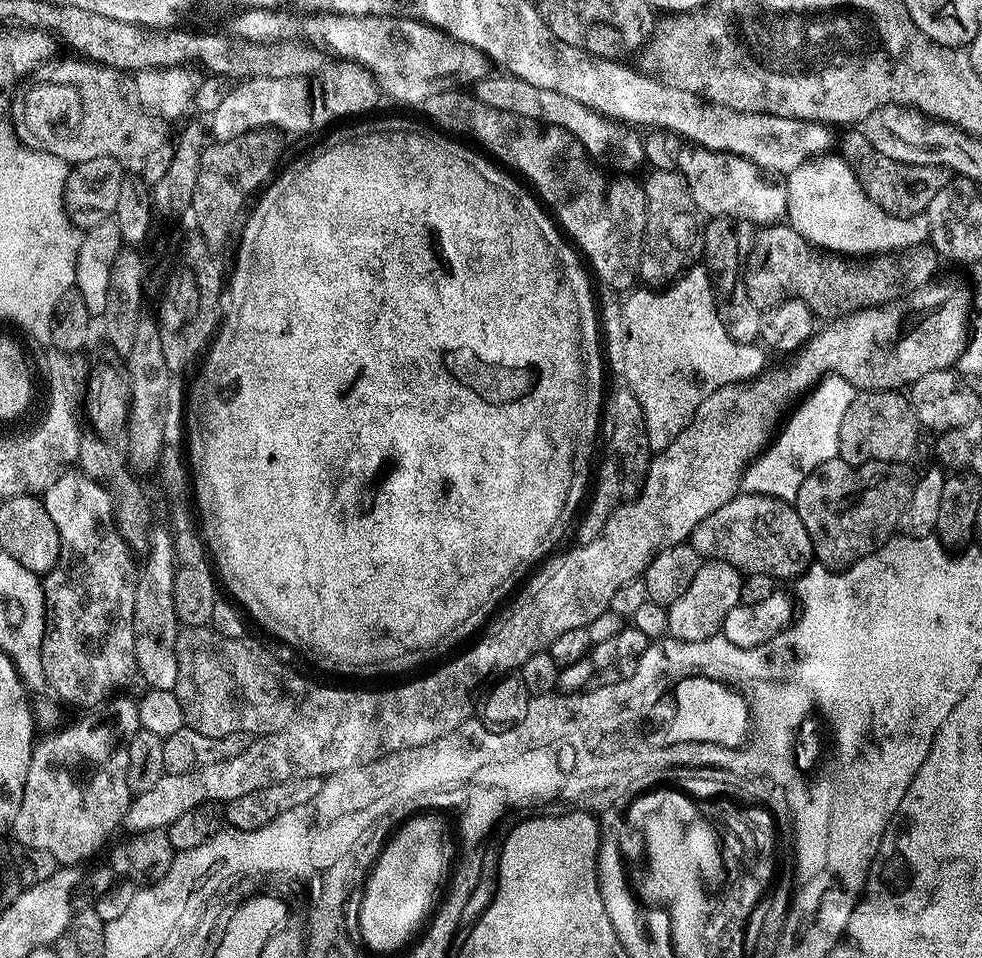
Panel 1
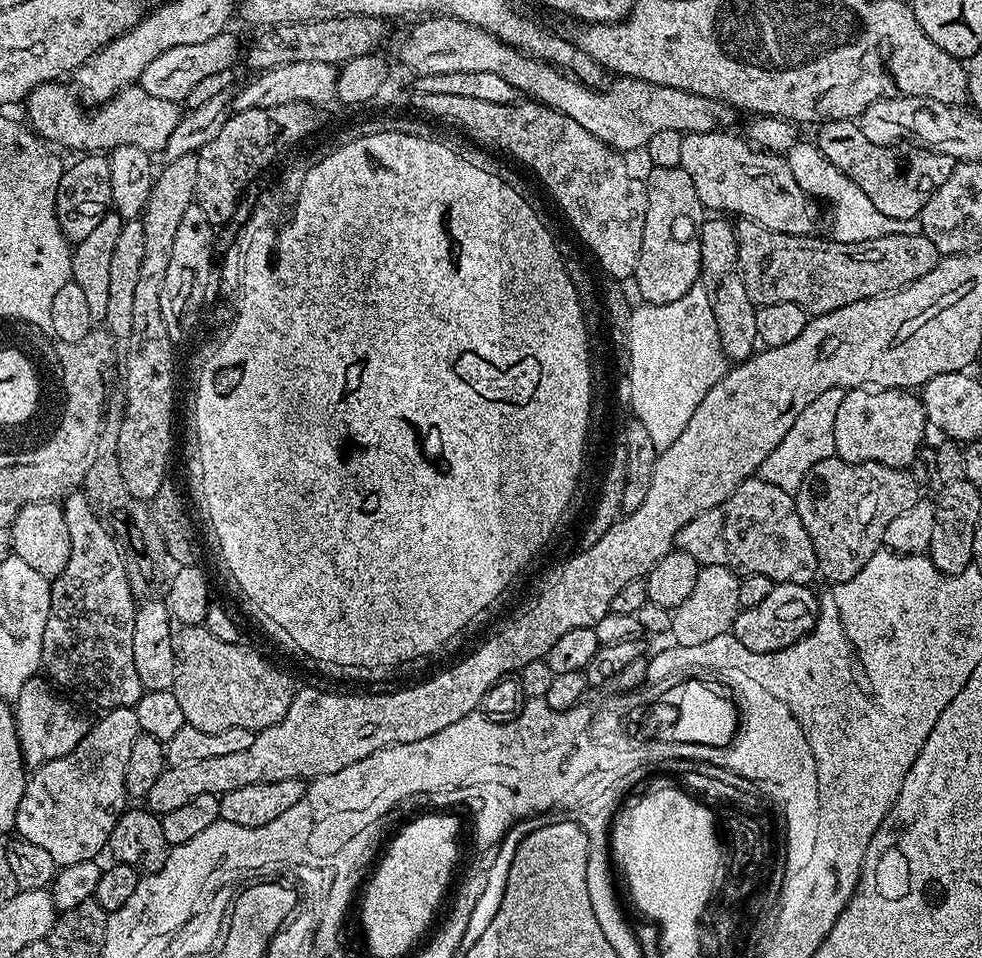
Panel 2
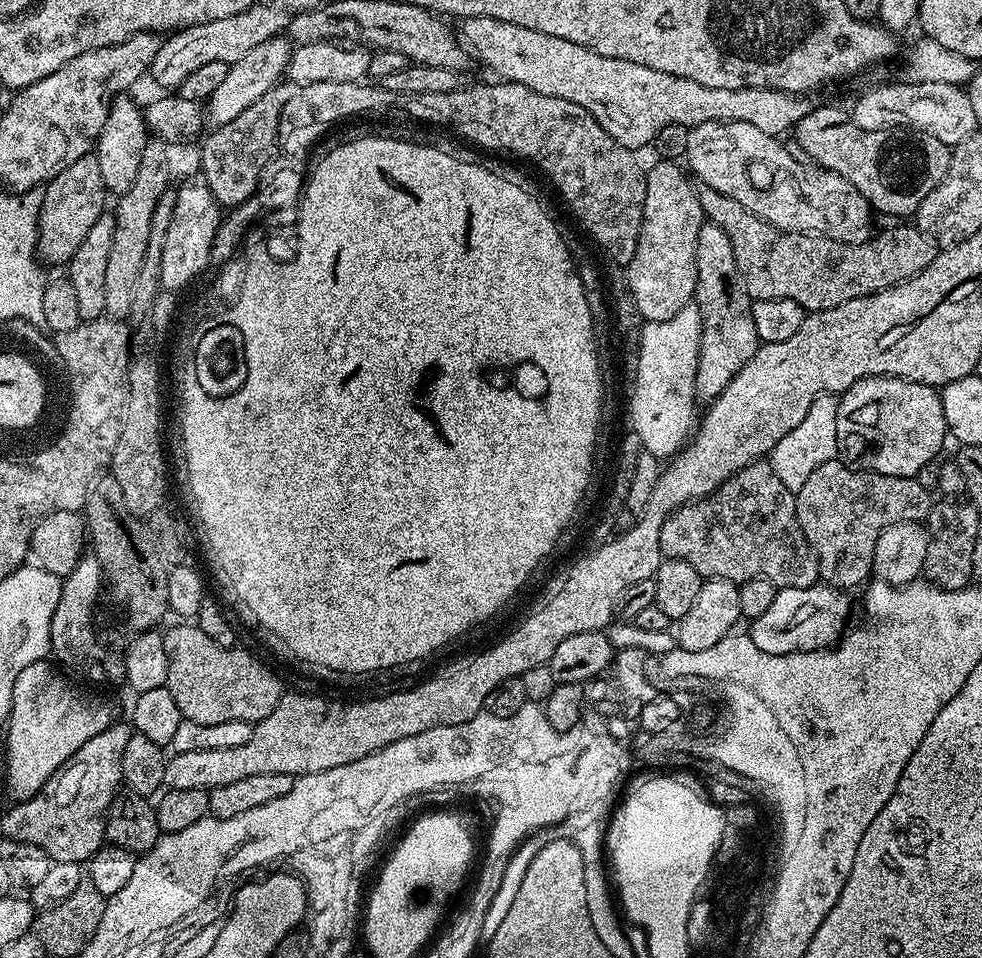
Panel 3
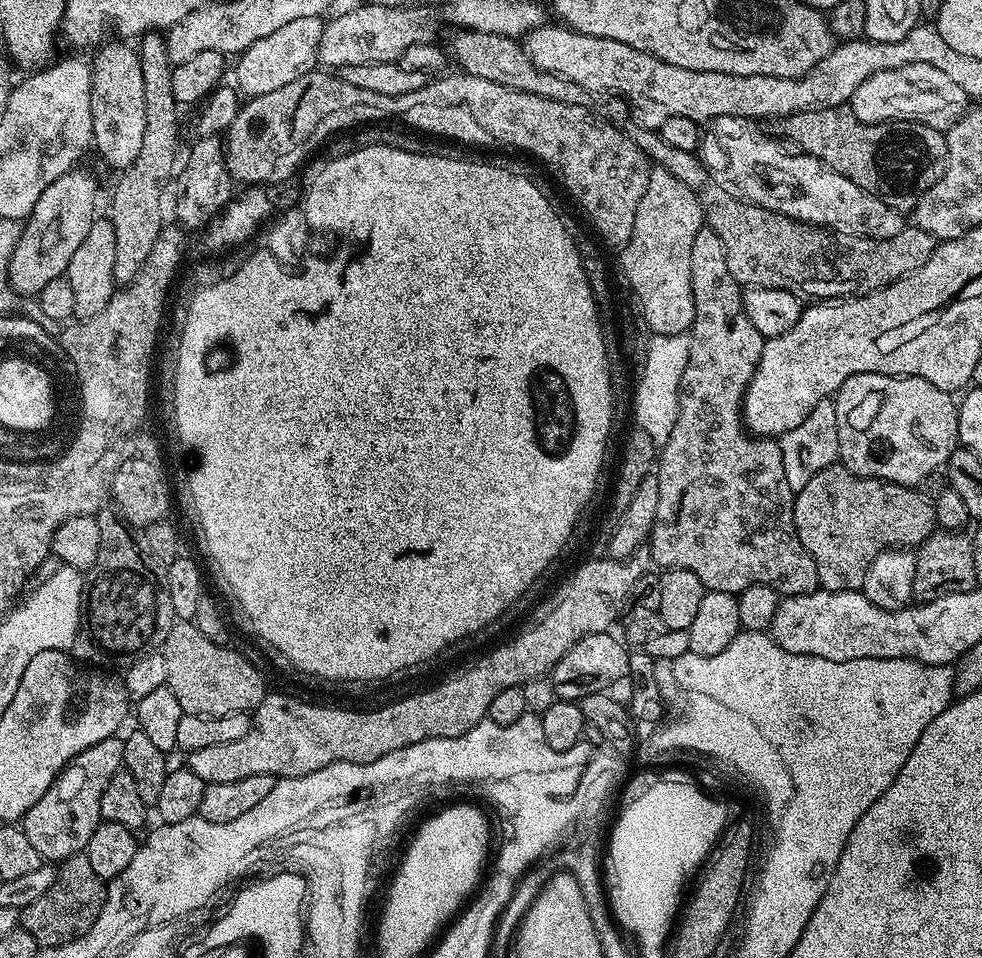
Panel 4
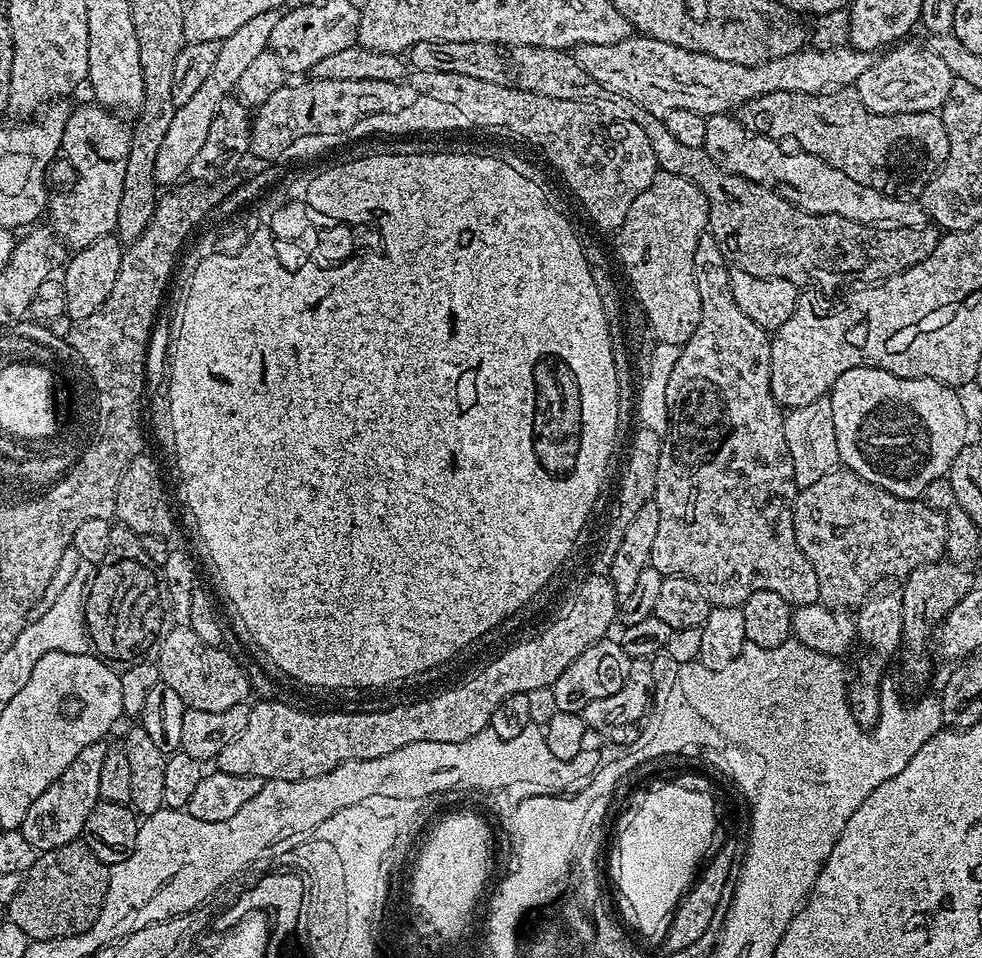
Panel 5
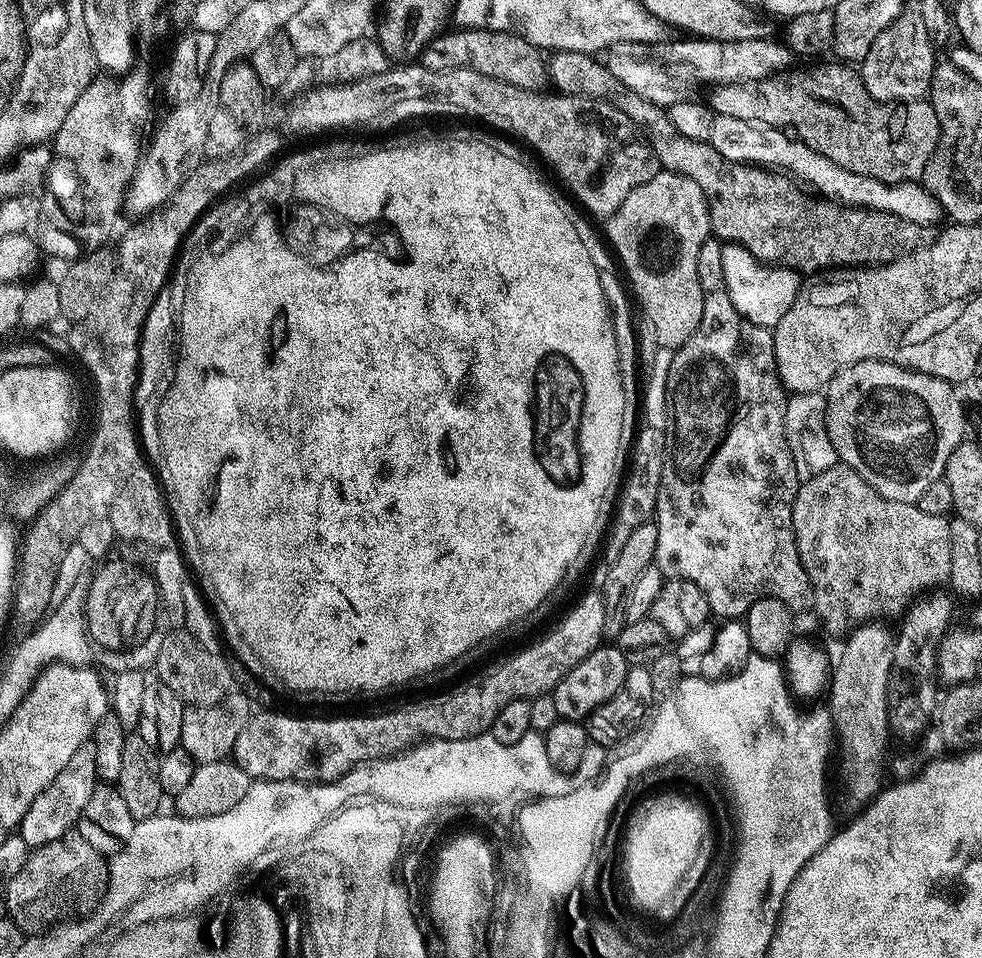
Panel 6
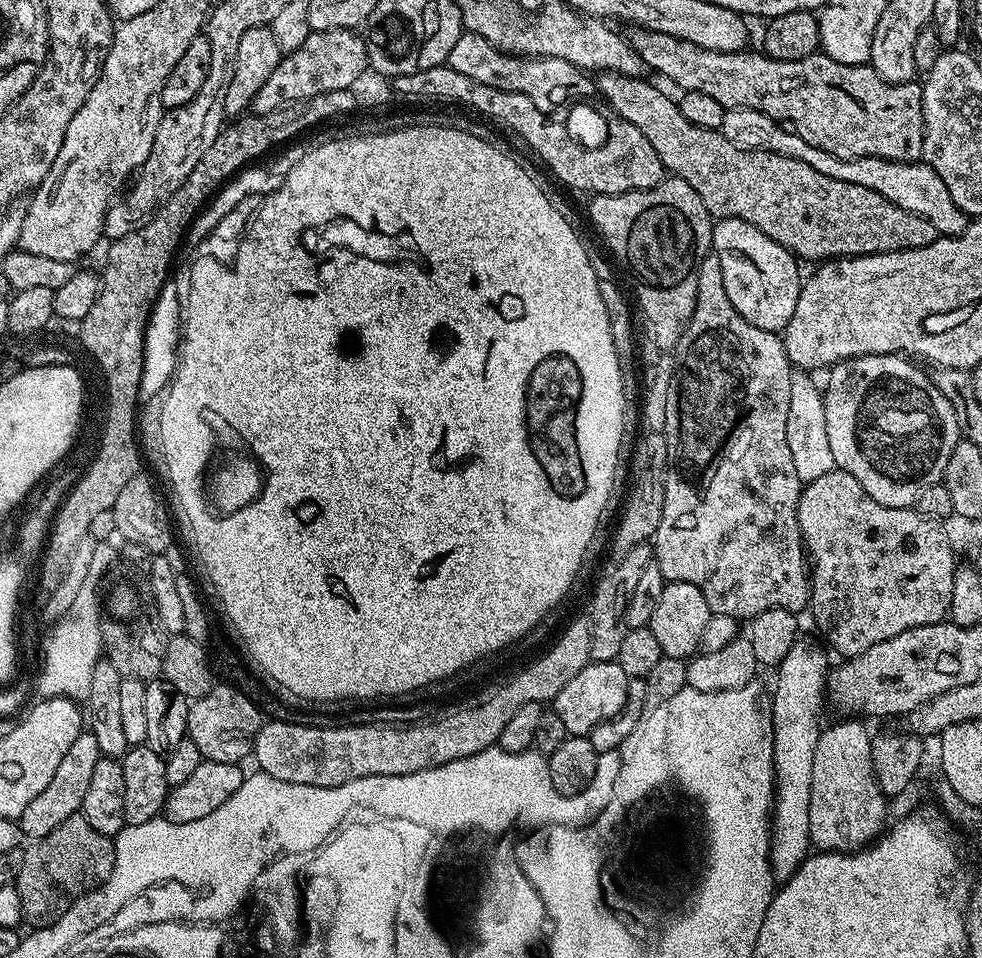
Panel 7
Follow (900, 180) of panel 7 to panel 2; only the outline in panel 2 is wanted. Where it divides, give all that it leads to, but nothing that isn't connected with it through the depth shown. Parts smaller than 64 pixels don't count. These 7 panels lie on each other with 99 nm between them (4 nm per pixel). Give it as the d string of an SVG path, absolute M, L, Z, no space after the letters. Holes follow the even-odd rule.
M721 130L718 132L689 132L683 137L682 158L679 167L690 174L694 181L694 190L698 190L698 198L705 209L716 214L733 212L733 217L753 220L764 228L775 232L785 232L795 236L806 236L817 231L817 201L807 196L794 182L794 174L790 174L790 166L783 155L763 151L753 146L743 135L735 136L735 131Z

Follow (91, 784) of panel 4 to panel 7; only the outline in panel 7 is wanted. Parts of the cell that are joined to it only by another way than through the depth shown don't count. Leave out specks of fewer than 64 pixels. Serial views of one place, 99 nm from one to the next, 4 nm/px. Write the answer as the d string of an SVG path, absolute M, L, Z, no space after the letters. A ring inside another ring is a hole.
M81 730L78 738L74 738L74 742L70 745L70 750L66 750L66 755L63 756L62 763L58 765L58 770L54 770L54 778L50 778L50 782L42 790L42 794L37 794L30 801L30 806L26 806L26 810L22 810L19 821L25 838L29 841L46 838L46 834L50 834L50 830L62 826L62 822L66 822L66 818L80 812L82 802L86 798L86 789L90 787L90 778L94 775L94 766L98 766L101 759L94 734Z

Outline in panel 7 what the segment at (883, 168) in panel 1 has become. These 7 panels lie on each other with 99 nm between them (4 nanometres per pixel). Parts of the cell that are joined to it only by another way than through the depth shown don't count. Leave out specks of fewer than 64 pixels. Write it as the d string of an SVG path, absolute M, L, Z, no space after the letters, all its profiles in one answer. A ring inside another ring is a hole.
M631 27L630 34L627 33L626 39L632 49L642 58L645 69L661 72L668 80L673 80L679 87L678 89L685 92L697 91L699 93L712 95L715 101L720 102L723 108L749 108L758 110L766 114L771 120L777 122L787 122L794 129L797 136L800 136L810 146L818 150L826 150L826 154L834 154L834 158L843 160L853 160L863 156L873 156L874 158L886 158L887 160L911 160L919 161L924 155L924 115L922 114L922 87L919 83L909 82L906 84L891 84L883 80L871 66L868 64L843 64L834 62L834 58L824 55L823 51L818 50L813 56L798 58L797 60L775 60L764 55L763 51L745 50L742 52L719 52L718 50L706 50L702 46L694 46L694 42L686 42L682 38L674 38L661 32L649 32L647 28Z

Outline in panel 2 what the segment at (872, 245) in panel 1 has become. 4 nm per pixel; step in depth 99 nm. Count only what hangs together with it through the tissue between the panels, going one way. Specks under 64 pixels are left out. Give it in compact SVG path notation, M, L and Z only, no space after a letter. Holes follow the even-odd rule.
M797 142L787 152L786 159L790 166L790 174L794 174L794 182L798 182L798 186L802 186L806 195L817 201L825 200L828 203L828 212L832 215L831 239L849 244L850 242L866 242L870 238L882 238L886 234L920 232L919 219L886 218L886 214L882 214L882 210L878 210L878 206L874 206L874 202L870 202L870 198L866 198L866 194L862 194L862 190L858 190L858 186L854 186L854 182L850 178L846 178L846 174L842 174L842 170L838 170L838 166L831 164L820 153L820 149L816 147L815 143Z

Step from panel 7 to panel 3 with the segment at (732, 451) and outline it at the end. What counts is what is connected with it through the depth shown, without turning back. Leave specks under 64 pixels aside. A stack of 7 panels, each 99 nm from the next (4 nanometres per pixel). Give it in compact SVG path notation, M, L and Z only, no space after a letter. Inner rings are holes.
M705 222L702 230L698 230L694 303L704 323L696 371L696 399L711 402L726 390L726 386L730 386L734 374L754 358L762 343L758 330L754 330L752 300L740 281L730 238L726 238L726 230L722 230L722 226L711 222ZM771 463L747 464L738 470L718 490L701 500L683 504L675 512L668 513L662 522L660 551L669 560L690 562L694 570L705 580L726 578L736 584L745 584L750 578L767 578L776 589L805 588L820 580L820 567L812 546L802 534L796 517L796 498L793 492L782 486L782 478L774 474Z

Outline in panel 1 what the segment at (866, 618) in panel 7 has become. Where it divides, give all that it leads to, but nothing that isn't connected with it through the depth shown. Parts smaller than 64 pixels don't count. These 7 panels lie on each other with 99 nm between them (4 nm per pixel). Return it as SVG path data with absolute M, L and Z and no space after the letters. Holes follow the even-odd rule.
M837 458L822 462L822 466L811 472L798 490L794 507L798 518L802 518L802 526L806 526L815 563L843 570L876 551L889 539L900 509L912 497L904 468L903 463L871 460L865 464L847 464Z

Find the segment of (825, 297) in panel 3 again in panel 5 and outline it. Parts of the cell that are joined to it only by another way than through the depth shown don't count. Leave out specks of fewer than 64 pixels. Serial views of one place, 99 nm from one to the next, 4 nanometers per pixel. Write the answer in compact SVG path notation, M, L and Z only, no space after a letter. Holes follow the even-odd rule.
M641 111L638 119L642 130L646 130L646 138L650 138L650 146L654 146L654 158L657 165L663 171L670 174L678 174L682 178L686 178L690 182L694 182L702 190L702 194L708 200L708 226L707 231L716 239L718 246L723 250L725 256L736 268L746 270L746 274L754 274L758 278L782 278L786 282L794 282L797 286L808 286L812 279L815 278L819 272L845 272L848 276L857 276L857 281L860 282L879 282L887 280L889 276L898 274L902 270L906 270L910 266L918 266L918 262L922 262L930 254L934 254L934 246L938 246L940 237L942 235L941 229L937 228L935 224L929 222L923 224L921 228L894 228L891 226L873 226L870 224L863 224L862 222L854 222L850 218L842 218L838 214L814 214L799 208L797 204L792 204L785 196L780 195L775 188L768 188L765 184L755 184L753 180L747 180L741 176L731 176L729 172L721 172L720 167L717 166L710 158L710 154L706 154L703 148L695 148L694 146L685 146L684 143L678 142L674 135L664 125L663 119L655 116L653 112Z

